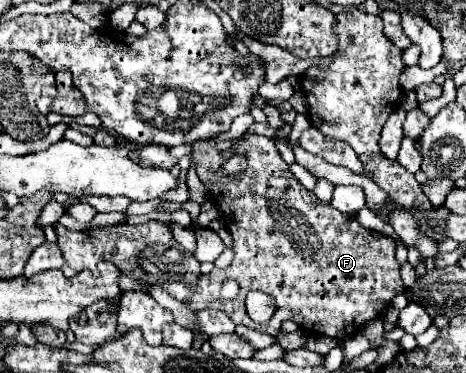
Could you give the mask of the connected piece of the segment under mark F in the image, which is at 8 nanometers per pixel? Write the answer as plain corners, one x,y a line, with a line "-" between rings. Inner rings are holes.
246,133
238,139
234,139
230,151
236,157
244,157
248,167
238,175
226,175
222,171
222,165
226,163
226,157
218,149
216,139
200,141
192,145
190,161
196,167
196,173
206,189
212,191
218,203
218,209
222,217
228,217
228,231
234,237
234,259
230,267
226,269
214,269
208,275
200,275
196,291
192,293
192,299
184,303
190,311
200,309
220,309
224,311
234,323
242,323
249,328
258,330
262,325
255,323
248,315
244,299
248,291
262,291
276,299
276,311
269,322
265,323
263,330
273,335
273,330
280,330
286,320
295,321
299,329
309,335
334,337
334,339
346,339
360,331
360,327
376,317
380,317
388,305
390,299
404,291
404,283
400,279
400,265
396,261
396,243
392,237
362,227
354,215
344,215
342,211
336,211
330,203
318,201
318,197
308,191
288,169
286,161
280,157
274,141
264,135
252,135
-
226,279
234,279
240,285
240,293
234,299
224,299
220,295
222,283

